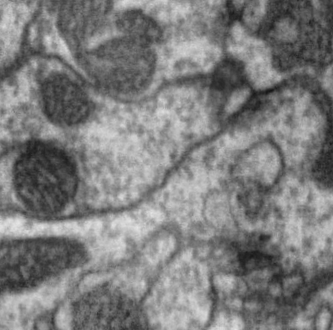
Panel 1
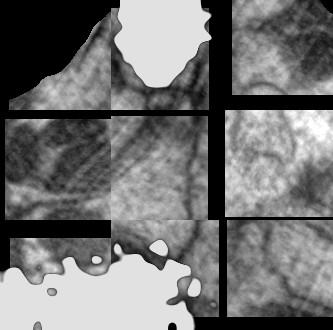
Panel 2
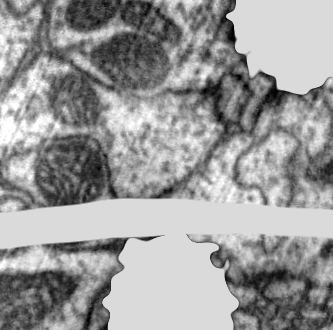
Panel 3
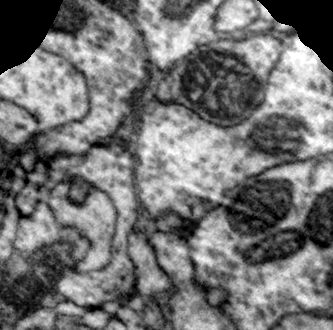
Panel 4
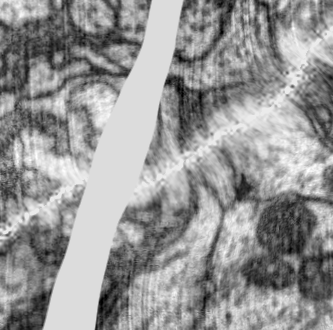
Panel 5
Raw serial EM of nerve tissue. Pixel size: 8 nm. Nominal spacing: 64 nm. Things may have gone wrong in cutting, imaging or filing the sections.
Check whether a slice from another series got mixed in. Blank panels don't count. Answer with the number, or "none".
none

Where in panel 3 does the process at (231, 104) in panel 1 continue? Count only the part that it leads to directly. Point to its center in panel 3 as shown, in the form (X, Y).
(234, 94)

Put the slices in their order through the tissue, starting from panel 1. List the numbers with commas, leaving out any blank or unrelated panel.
1, 2, 3, 4, 5

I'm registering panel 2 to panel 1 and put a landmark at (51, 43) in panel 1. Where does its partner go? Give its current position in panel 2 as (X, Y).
(21, 198)

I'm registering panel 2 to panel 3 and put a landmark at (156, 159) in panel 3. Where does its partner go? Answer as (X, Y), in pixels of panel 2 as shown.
(155, 215)

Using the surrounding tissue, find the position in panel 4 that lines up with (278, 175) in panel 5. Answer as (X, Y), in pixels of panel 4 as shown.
(218, 177)

